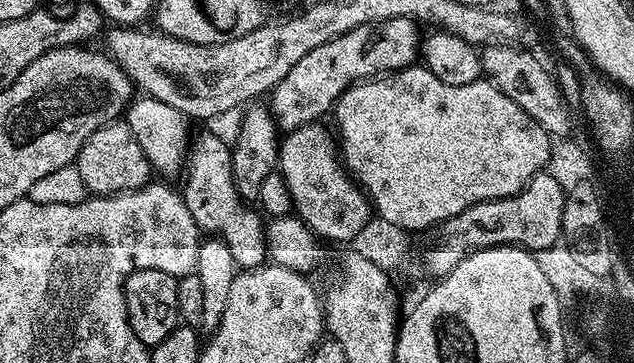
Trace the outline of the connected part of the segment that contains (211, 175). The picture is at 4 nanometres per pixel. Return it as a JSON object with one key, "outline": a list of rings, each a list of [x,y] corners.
{"outline":[[[202,133],[198,138],[195,136],[184,166],[186,186],[181,186],[180,192],[199,230],[228,243],[228,251],[232,251],[232,259],[236,259],[239,270],[255,269],[257,265],[267,264],[268,261],[264,217],[257,208],[251,207],[239,197],[232,175],[230,150],[231,146],[227,142],[225,145],[214,133]]]}

